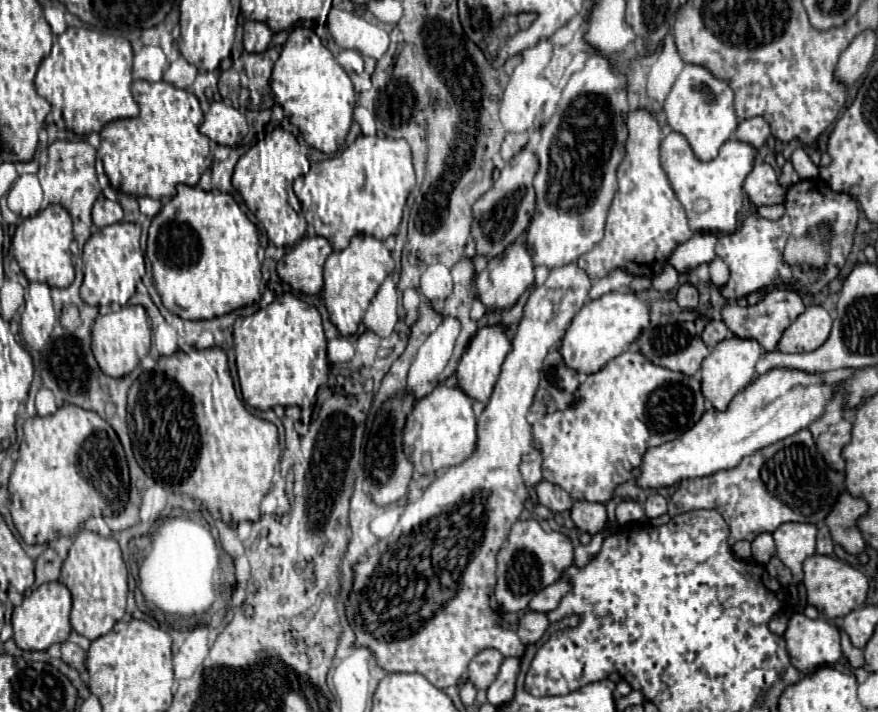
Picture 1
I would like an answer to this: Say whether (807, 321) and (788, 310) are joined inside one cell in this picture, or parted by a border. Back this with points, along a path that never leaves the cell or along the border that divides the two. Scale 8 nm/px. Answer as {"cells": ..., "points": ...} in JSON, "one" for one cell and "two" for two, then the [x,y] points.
{"cells":"two","points":[[778,350],[779,341],[785,329],[790,327],[791,323],[805,311],[807,305]]}

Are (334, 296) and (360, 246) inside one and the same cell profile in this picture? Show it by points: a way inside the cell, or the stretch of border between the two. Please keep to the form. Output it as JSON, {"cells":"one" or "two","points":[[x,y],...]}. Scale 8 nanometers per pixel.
{"cells":"one","points":[[333,295]]}

